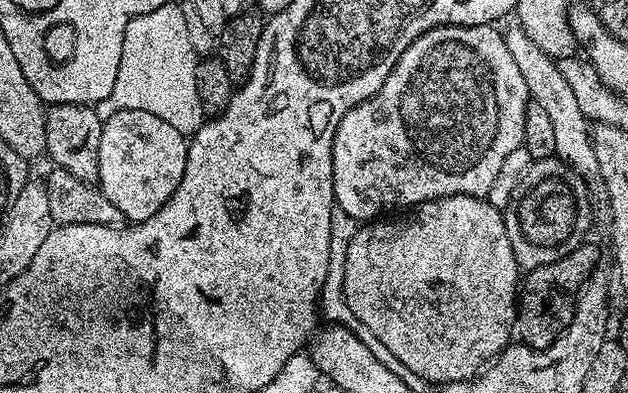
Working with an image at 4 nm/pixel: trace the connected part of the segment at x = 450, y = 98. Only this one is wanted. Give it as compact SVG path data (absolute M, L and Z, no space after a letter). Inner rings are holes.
M484 23L470 27L436 27L423 33L399 57L395 69L391 69L379 93L352 107L343 117L343 121L339 121L333 142L333 201L337 207L358 221L373 221L384 216L381 215L384 211L393 211L396 207L413 209L432 199L452 195L470 195L476 199L488 196L489 190L495 185L495 177L499 177L499 169L503 169L503 161L507 161L508 155L515 153L515 149L524 144L523 125L527 105L531 102L527 81L523 81L519 65L515 65L511 52L507 50L504 34L500 30L496 31L497 29L496 26Z

